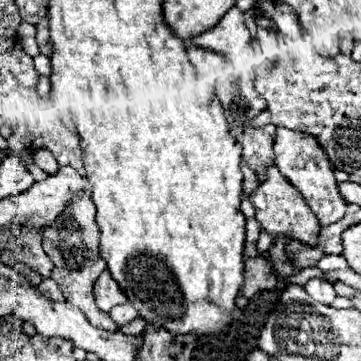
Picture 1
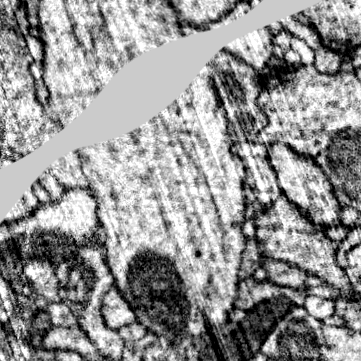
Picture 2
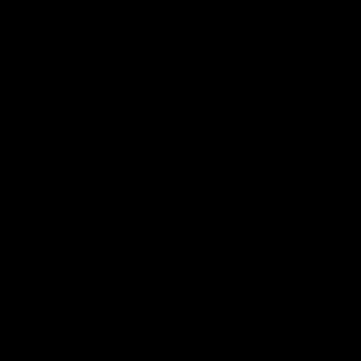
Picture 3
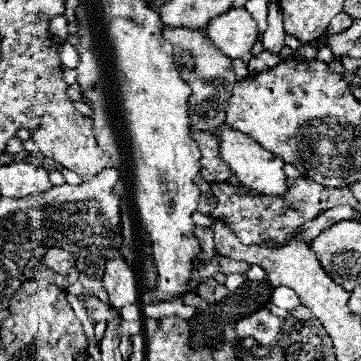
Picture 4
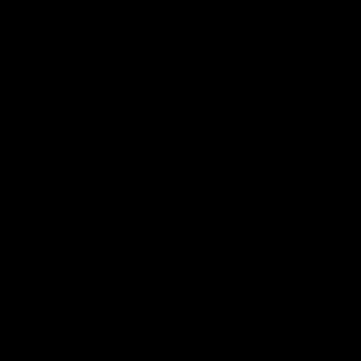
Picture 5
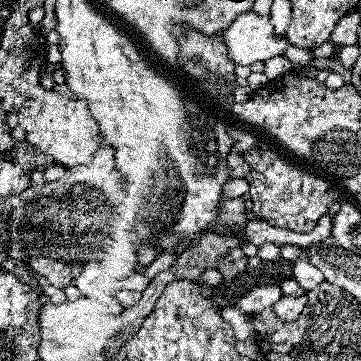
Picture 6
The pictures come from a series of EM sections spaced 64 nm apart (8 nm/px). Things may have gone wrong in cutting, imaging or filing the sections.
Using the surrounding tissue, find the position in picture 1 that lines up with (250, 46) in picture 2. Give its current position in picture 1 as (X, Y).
(236, 42)

